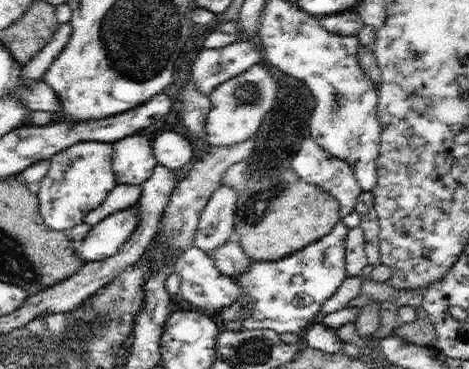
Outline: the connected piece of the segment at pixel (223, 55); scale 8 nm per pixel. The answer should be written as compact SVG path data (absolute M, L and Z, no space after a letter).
M240 37L229 46L204 48L195 59L189 75L197 91L209 97L215 87L249 71L262 60L263 50L259 43Z

